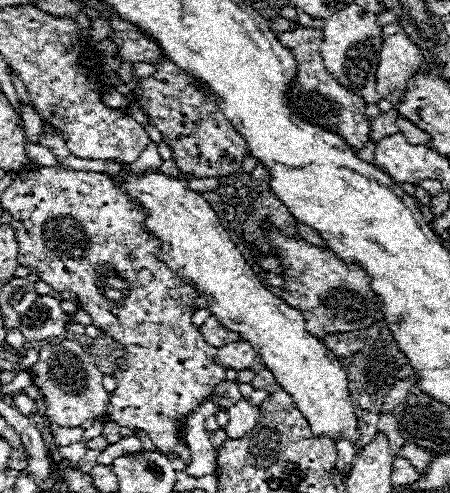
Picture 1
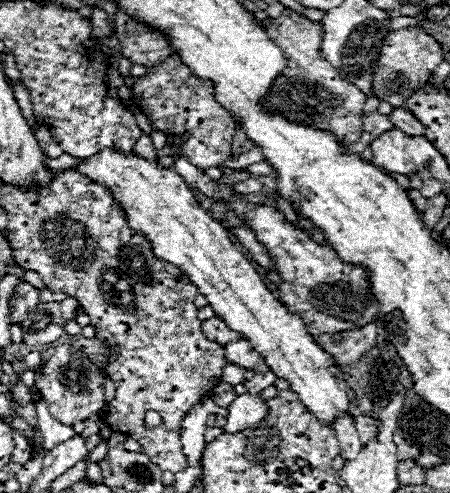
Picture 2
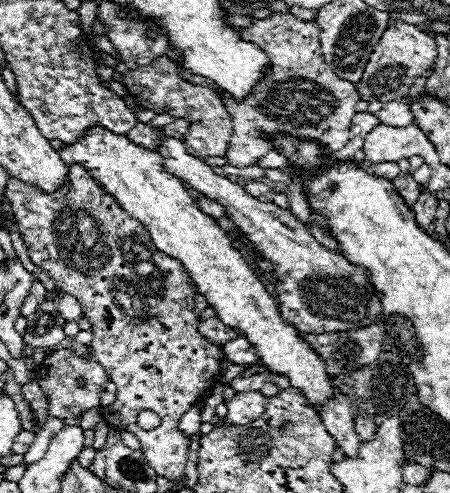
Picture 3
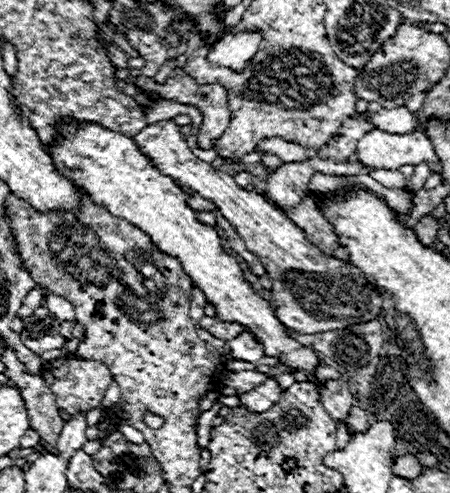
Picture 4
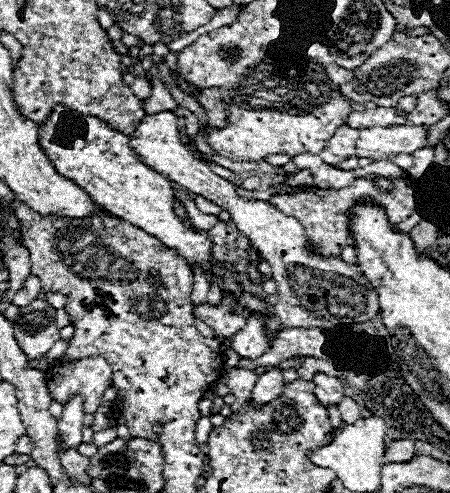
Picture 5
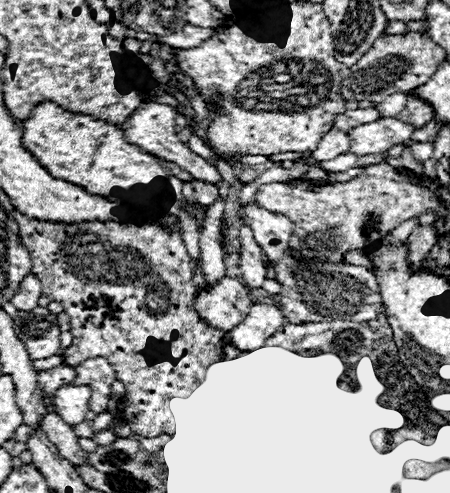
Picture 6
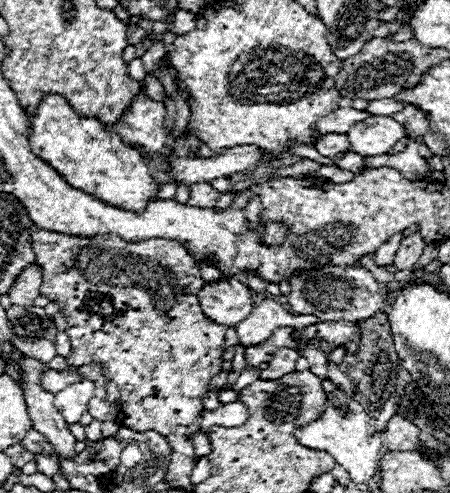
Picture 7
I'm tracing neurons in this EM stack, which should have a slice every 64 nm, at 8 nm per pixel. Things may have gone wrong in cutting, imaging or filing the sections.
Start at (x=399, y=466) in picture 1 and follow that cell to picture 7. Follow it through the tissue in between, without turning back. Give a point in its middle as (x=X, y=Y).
(x=402, y=436)

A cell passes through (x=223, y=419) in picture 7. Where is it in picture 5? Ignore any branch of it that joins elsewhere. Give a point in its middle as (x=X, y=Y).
(x=237, y=380)

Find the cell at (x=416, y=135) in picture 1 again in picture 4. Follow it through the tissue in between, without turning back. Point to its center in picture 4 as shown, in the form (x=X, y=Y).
(x=399, y=120)

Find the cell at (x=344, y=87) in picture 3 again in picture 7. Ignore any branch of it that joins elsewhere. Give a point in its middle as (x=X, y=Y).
(x=261, y=71)

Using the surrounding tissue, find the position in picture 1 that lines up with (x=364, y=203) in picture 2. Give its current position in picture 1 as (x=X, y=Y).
(x=364, y=206)

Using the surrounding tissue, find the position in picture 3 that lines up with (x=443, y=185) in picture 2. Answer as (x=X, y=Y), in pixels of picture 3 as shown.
(x=437, y=176)

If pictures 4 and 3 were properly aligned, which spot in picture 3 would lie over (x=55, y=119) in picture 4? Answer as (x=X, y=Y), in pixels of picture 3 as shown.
(x=54, y=114)

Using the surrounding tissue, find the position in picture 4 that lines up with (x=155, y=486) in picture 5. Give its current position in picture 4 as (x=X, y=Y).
(x=156, y=484)

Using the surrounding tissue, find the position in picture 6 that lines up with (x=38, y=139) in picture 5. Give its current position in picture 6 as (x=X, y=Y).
(x=28, y=141)

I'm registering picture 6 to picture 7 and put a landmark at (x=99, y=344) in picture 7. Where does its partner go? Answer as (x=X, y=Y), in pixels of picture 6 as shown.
(x=102, y=343)

